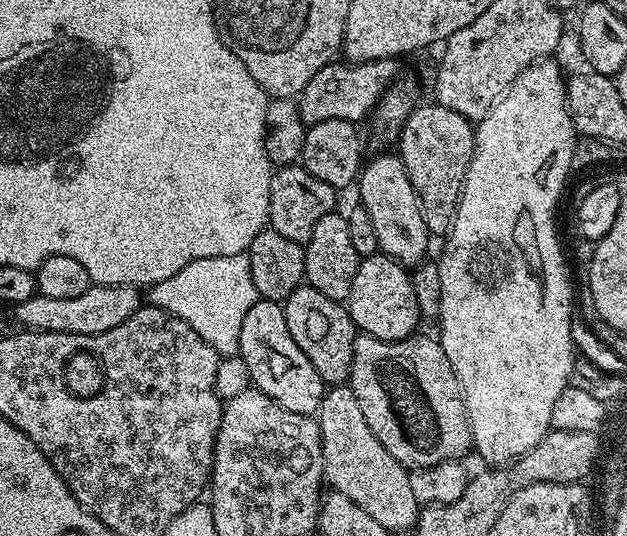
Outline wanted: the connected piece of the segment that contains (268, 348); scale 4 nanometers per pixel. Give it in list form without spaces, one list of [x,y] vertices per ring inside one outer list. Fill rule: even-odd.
[[[258,298],[251,312],[247,312],[243,329],[239,331],[239,356],[243,364],[247,364],[250,383],[287,408],[287,412],[313,416],[320,410],[327,384],[319,372],[311,368],[311,360],[303,356],[303,348],[291,340],[282,303]]]

